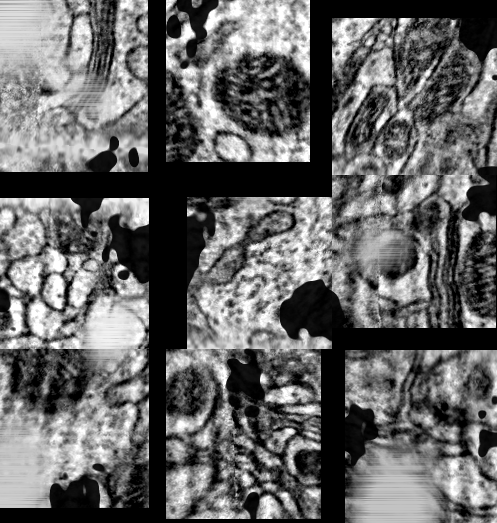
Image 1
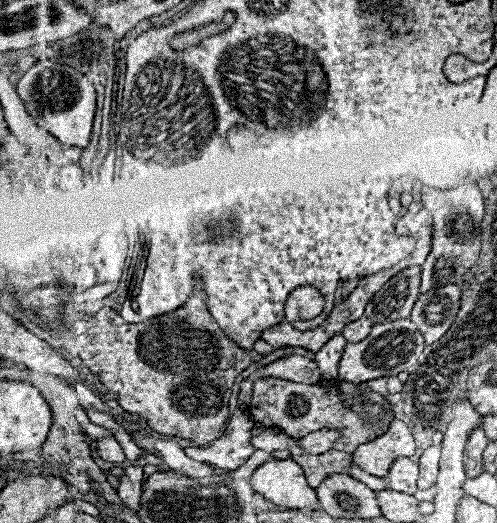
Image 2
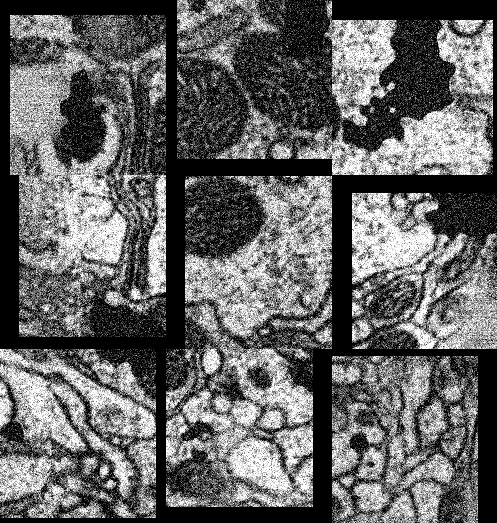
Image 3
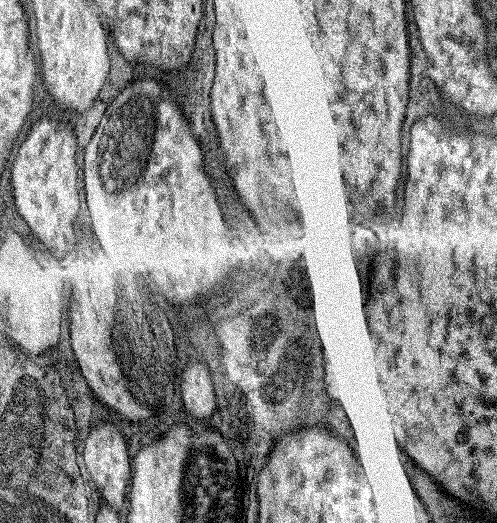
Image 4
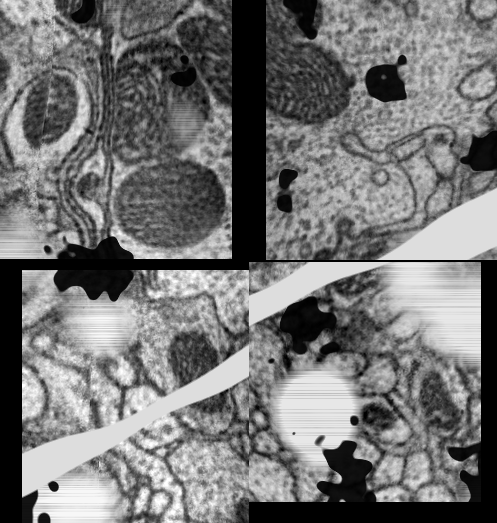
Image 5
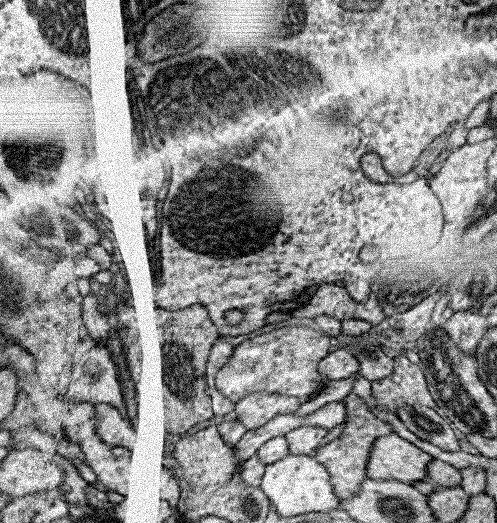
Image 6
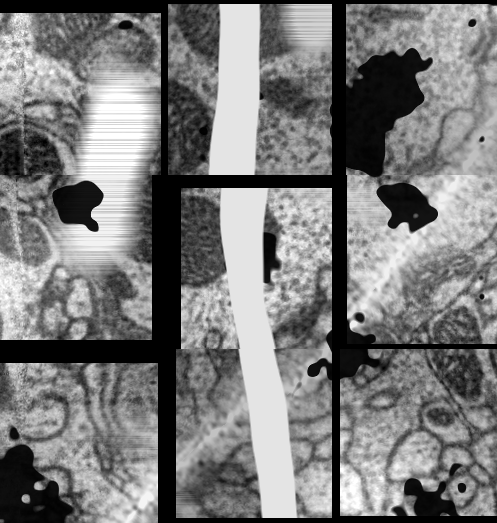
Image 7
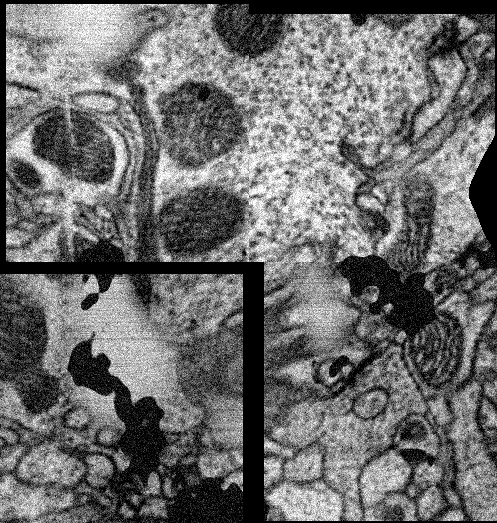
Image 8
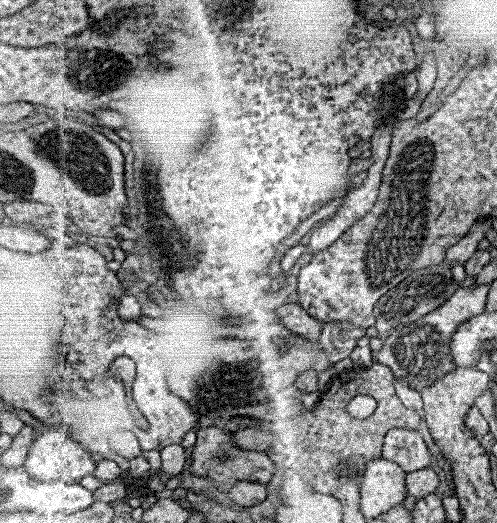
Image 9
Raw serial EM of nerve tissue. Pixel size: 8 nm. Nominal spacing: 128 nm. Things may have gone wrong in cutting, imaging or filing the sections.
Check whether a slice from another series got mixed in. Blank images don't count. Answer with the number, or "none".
4

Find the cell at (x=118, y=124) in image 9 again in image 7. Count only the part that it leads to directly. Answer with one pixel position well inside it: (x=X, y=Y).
(x=46, y=111)

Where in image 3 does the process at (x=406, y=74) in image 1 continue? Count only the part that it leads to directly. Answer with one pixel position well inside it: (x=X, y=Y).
(x=462, y=258)

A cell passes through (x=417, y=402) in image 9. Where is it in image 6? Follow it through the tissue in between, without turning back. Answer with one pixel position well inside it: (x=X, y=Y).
(x=489, y=448)

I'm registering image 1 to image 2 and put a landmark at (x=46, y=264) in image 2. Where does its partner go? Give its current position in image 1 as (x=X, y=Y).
(x=10, y=68)

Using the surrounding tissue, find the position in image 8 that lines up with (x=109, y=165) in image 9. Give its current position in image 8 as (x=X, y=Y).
(x=117, y=158)

